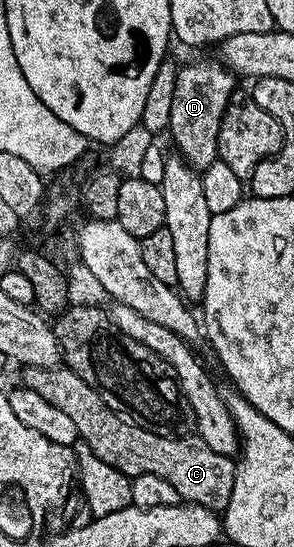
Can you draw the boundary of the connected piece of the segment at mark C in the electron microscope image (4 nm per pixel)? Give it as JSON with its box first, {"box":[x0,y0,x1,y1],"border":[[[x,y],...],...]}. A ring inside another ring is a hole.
{"box":[21,364,236,512],"border":[[[64,364],[54,367],[28,366],[21,372],[21,385],[25,389],[44,396],[48,404],[64,411],[76,423],[79,439],[87,443],[100,460],[119,469],[131,480],[141,474],[164,476],[164,480],[176,488],[183,503],[203,506],[215,512],[225,510],[228,500],[232,500],[236,462],[231,455],[212,452],[212,448],[208,448],[208,444],[197,436],[169,438],[140,428],[129,418],[108,408],[96,391]]]}

